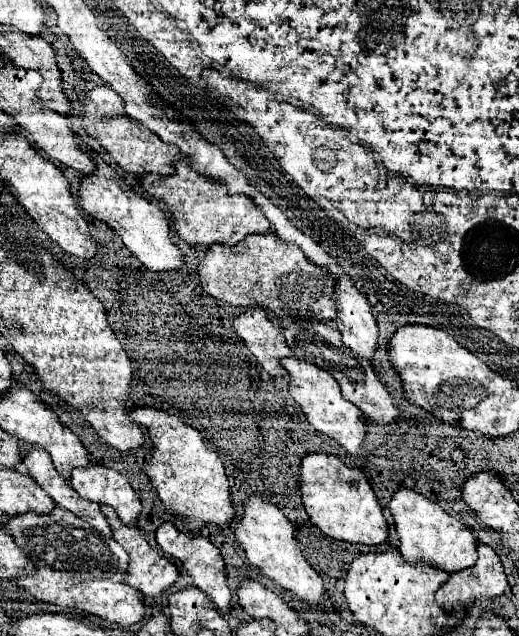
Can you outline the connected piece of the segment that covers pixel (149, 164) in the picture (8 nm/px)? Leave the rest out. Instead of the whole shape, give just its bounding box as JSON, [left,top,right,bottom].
[82,85,180,175]

